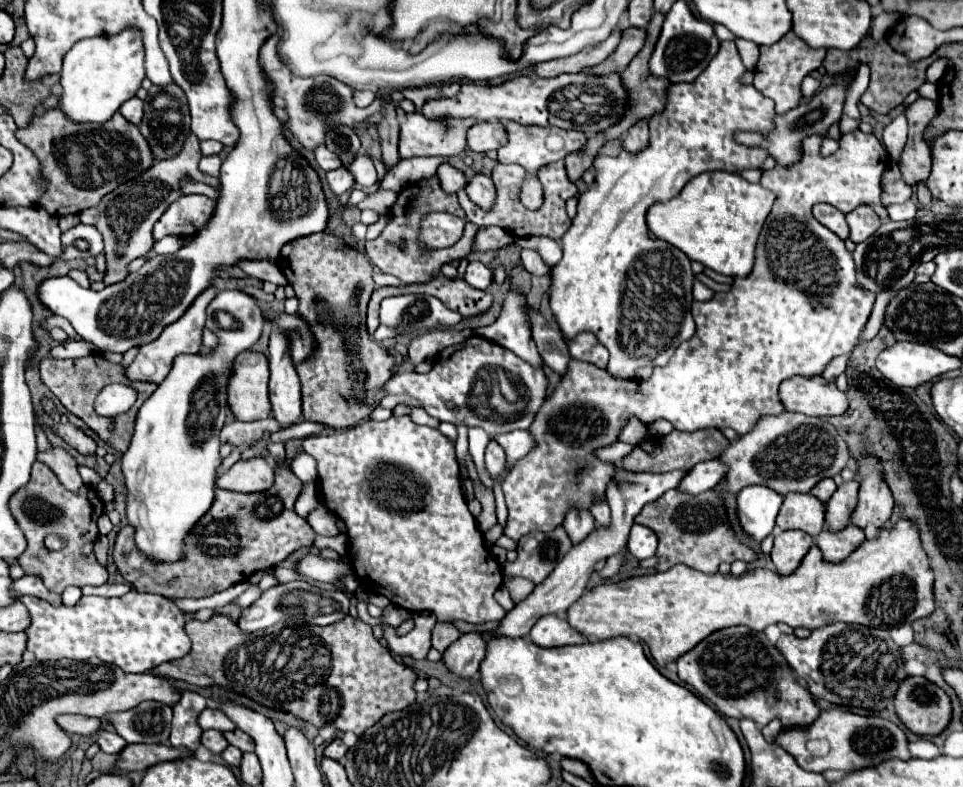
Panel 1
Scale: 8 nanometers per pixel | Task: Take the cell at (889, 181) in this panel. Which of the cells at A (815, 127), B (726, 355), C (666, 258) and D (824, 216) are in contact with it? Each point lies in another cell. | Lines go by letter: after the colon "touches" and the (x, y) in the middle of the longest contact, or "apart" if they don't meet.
A: apart
B: touches (880, 183)
C: apart
D: apart

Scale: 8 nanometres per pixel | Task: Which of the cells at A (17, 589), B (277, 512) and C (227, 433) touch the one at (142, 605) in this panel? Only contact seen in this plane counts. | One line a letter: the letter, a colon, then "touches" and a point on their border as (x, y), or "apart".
A: touches (40, 599)
B: touches (153, 593)
C: apart

